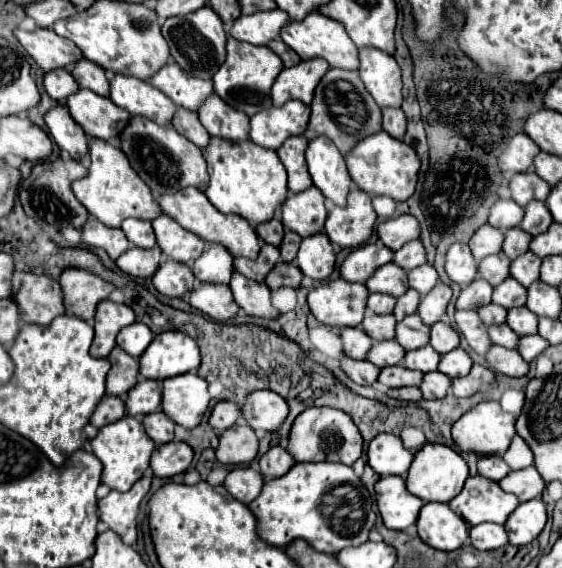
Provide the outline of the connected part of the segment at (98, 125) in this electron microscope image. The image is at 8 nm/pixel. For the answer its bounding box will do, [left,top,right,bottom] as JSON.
[66,89,130,141]

